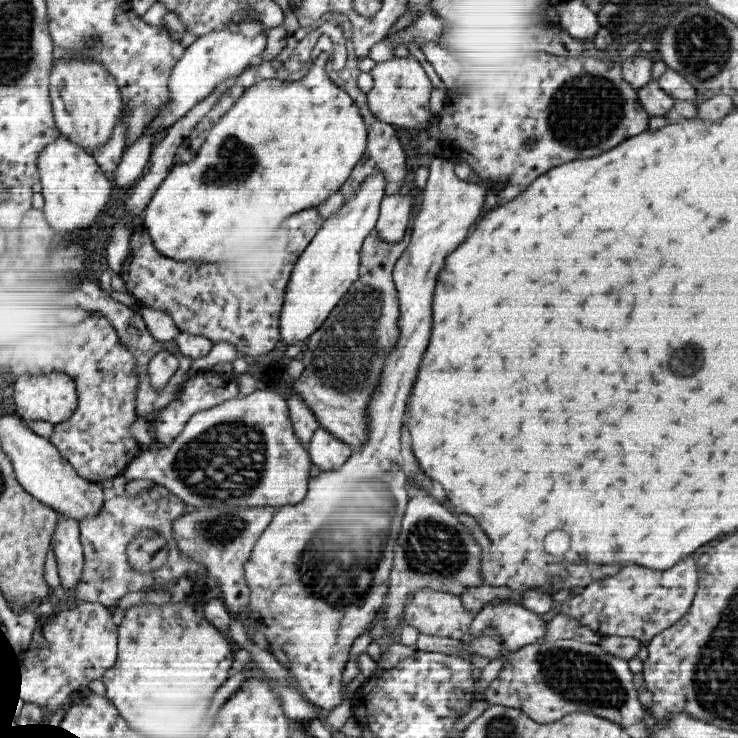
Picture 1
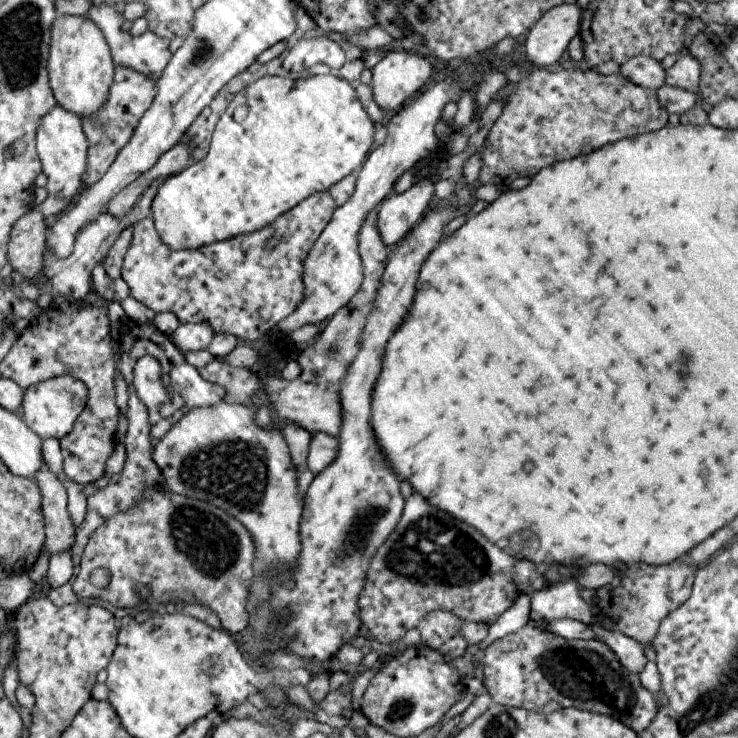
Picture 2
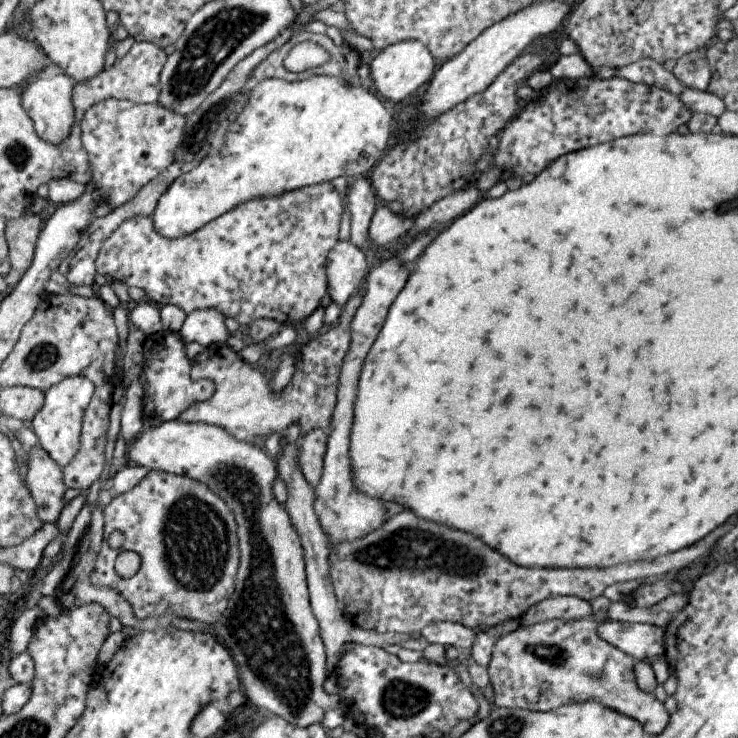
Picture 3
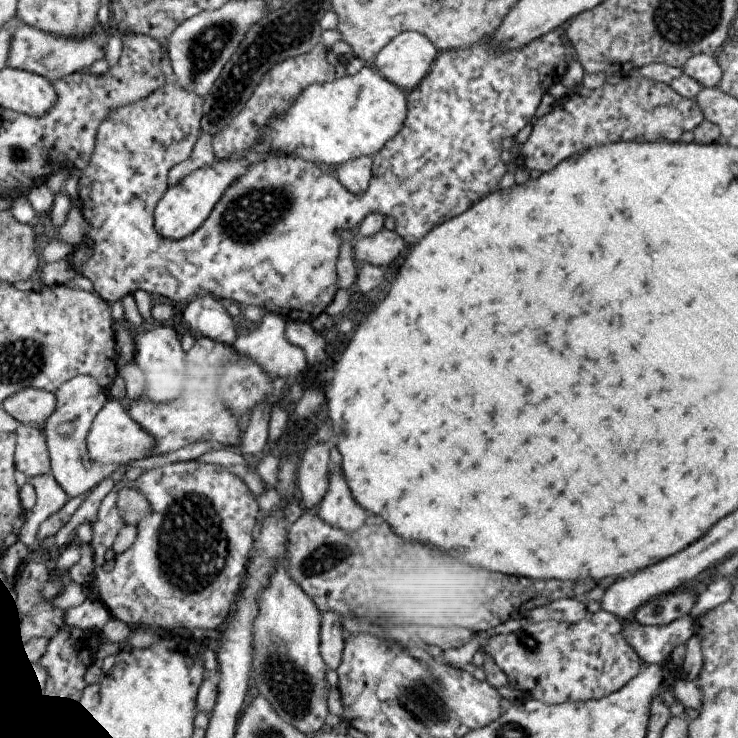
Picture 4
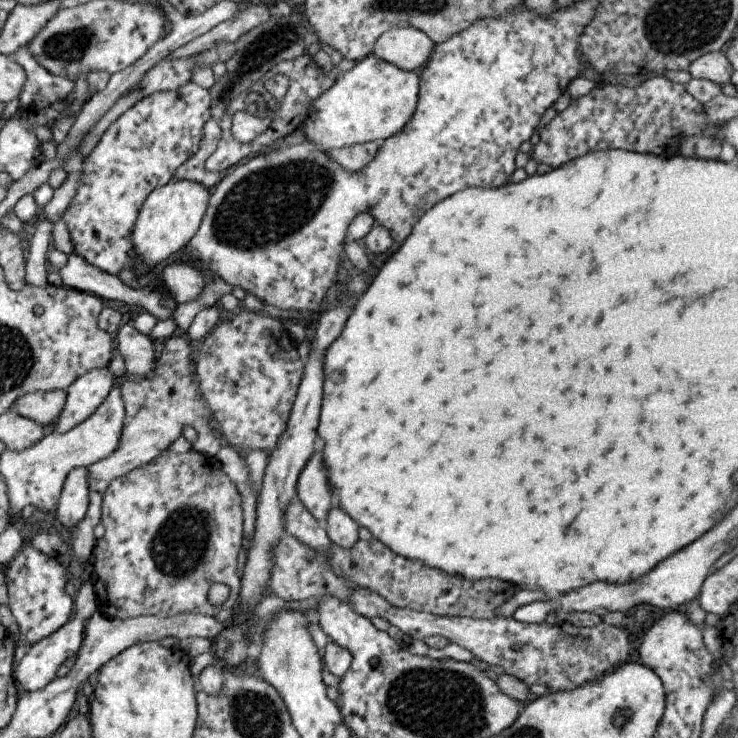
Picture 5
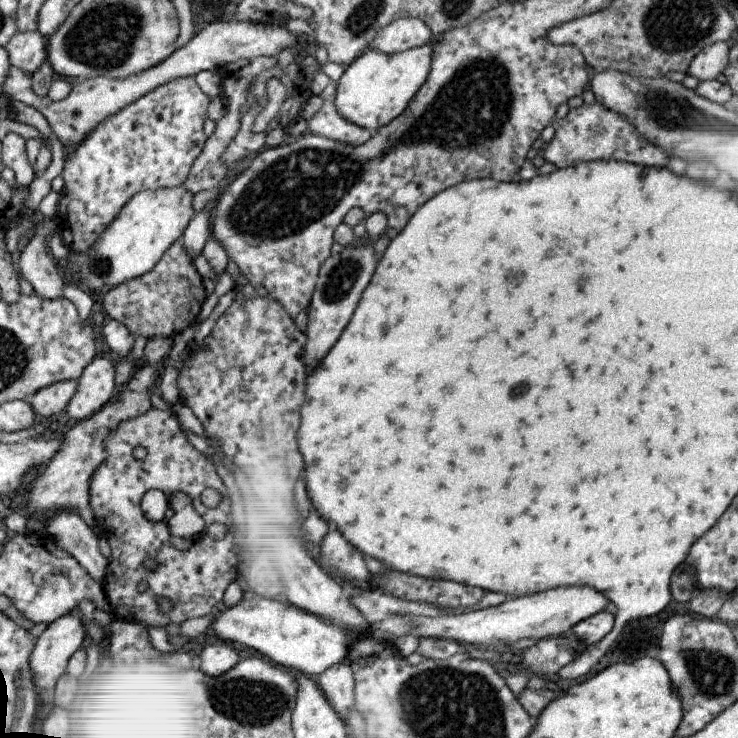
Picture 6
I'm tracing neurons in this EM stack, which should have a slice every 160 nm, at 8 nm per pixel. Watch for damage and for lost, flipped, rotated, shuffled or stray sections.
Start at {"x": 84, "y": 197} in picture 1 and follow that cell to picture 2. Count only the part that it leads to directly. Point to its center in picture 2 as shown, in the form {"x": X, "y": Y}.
{"x": 63, "y": 146}

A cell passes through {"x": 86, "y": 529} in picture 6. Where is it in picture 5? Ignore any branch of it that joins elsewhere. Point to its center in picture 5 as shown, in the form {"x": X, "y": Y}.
{"x": 77, "y": 489}

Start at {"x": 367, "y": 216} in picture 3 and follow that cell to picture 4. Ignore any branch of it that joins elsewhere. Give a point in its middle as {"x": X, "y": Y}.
{"x": 354, "y": 176}

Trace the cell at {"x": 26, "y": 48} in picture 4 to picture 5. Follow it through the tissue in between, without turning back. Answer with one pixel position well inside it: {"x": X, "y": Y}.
{"x": 106, "y": 35}

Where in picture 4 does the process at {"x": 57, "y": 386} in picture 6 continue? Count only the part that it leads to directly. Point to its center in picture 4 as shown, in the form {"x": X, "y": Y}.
{"x": 32, "y": 406}

